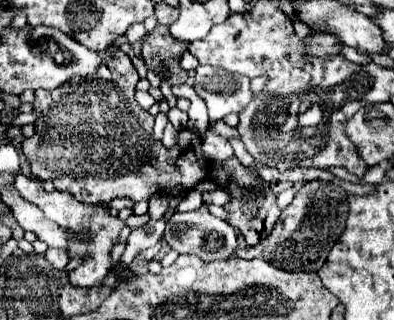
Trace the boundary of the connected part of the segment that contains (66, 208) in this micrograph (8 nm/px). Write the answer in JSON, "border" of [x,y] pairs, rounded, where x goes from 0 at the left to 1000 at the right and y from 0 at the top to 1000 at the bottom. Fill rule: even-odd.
{"border":[[[41,547],[41,597],[76,634],[96,641],[112,672],[132,691],[142,691],[157,716],[168,716],[178,728],[173,741],[173,797],[178,809],[203,803],[208,828],[193,834],[188,847],[173,853],[173,872],[188,897],[234,897],[234,891],[254,891],[264,878],[264,866],[279,853],[284,841],[284,772],[299,759],[305,722],[320,703],[315,691],[305,691],[299,678],[279,672],[269,647],[259,641],[228,641],[213,628],[198,628],[183,603],[173,597],[112,597],[112,572],[81,547]],[[193,734],[228,734],[228,747],[193,747]]]}

